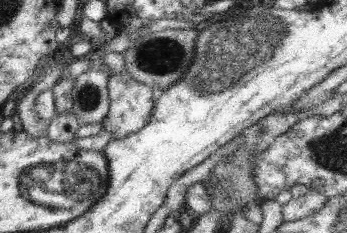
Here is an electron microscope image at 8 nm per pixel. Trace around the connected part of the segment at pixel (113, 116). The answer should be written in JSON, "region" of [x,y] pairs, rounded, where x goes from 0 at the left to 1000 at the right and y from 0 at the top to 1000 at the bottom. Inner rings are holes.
{"region":[[[354,300],[346,318],[314,326],[308,348],[308,403],[314,416],[314,481],[291,524],[297,554],[326,571],[326,597],[360,588],[378,571],[395,567],[435,502],[441,451],[447,451],[447,416],[458,408],[458,391],[429,378],[421,361],[406,361],[395,343],[378,335],[366,300]]]}

